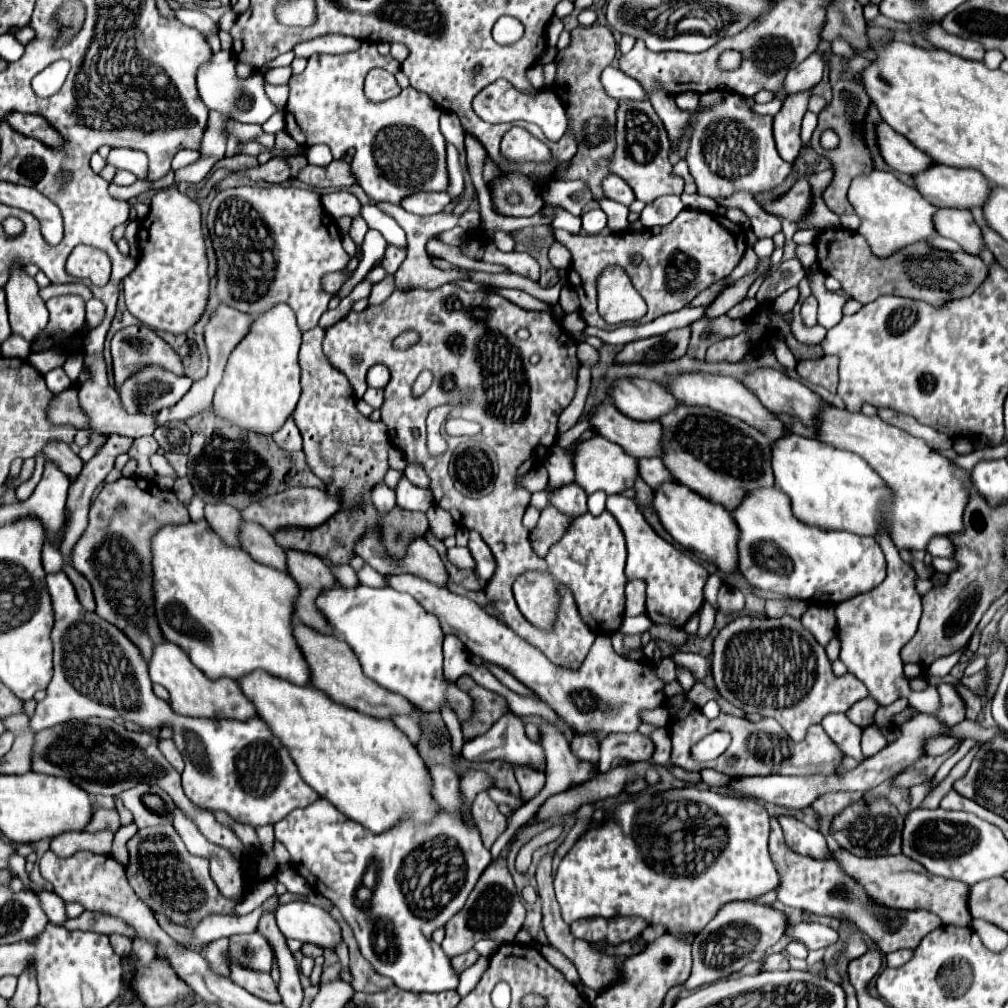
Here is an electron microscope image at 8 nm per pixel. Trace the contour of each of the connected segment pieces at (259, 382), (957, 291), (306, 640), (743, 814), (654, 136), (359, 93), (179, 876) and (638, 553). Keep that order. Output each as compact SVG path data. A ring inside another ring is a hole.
M276 304L268 312L256 314L252 328L228 358L224 378L214 394L214 412L244 430L276 432L294 412L300 398L300 338L296 316L286 304Z
M828 228L820 232L814 240L818 250L818 266L828 276L834 276L848 298L858 300L860 304L868 304L882 294L904 296L914 300L924 300L928 304L940 306L948 300L970 296L986 278L986 264L980 256L968 252L946 252L936 250L930 240L922 240L920 244L910 244L896 252L896 256L878 258L872 256L868 242L858 232L846 228Z
M294 622L292 634L310 668L310 684L316 686L318 690L326 692L334 702L354 708L368 716L376 716L376 718L392 718L392 716L414 712L414 706L404 696L388 692L388 690L380 688L374 680L364 676L356 654L344 640L336 638L334 634L324 634L324 632L316 632L314 628L306 628L300 622Z
M694 784L658 794L644 790L634 800L616 804L614 812L608 814L598 828L580 836L560 862L554 876L554 890L562 920L572 924L596 916L640 916L648 920L648 924L662 924L666 932L680 940L690 940L712 920L722 904L732 900L756 900L778 886L778 872L768 854L768 820L766 808L754 798L700 790ZM706 854L718 856L706 866ZM676 868L704 868L704 872L676 872Z
M624 100L616 110L616 150L608 164L610 174L620 176L642 202L654 202L660 196L676 194L684 190L684 180L672 174L672 164L668 162L670 142L662 120L654 112L650 100Z
M370 41L362 42L362 48L350 54L312 56L308 60L306 70L290 78L290 98L284 112L286 118L284 130L298 142L298 146L304 148L312 144L330 146L334 160L346 160L352 166L358 184L374 202L400 204L404 196L410 196L420 190L444 192L448 186L448 174L446 174L446 142L438 126L442 110L428 94L414 88L404 88L398 96L384 102L370 102L364 95L364 80L366 74L376 67L396 74L401 68L401 63L394 60L390 54L380 54L377 44Z
M172 826L138 830L128 842L128 852L130 864L126 874L134 892L152 910L164 912L172 922L194 928L208 914L234 914L236 900L228 900L218 892L210 876L208 860L192 856Z
M608 496L606 510L612 512L616 522L620 524L626 548L628 548L628 562L626 562L626 578L628 580L644 580L646 582L646 614L654 624L670 624L674 628L682 628L704 604L704 584L708 580L708 570L702 564L696 564L672 544L662 540L650 524L644 520L642 512L638 510L636 502L626 496Z

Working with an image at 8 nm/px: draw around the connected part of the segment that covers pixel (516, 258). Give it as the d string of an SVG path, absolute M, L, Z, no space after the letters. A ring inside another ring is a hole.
M488 244L482 260L484 262L494 262L494 264L504 264L514 274L526 276L530 280L538 280L540 278L538 262L530 254L526 254L526 252L500 252L494 244Z

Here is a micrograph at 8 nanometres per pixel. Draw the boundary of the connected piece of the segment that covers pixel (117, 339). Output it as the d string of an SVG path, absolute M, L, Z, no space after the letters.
M130 326L122 328L112 338L112 364L116 388L138 368L146 364L158 364L166 370L172 370L178 376L184 376L180 356L152 330Z

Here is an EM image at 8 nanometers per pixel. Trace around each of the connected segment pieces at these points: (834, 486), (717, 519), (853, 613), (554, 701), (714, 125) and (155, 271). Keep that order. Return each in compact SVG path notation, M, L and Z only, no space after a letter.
M788 434L772 442L772 472L776 486L790 498L792 514L804 524L824 530L846 530L858 536L874 536L878 530L886 532L878 504L886 502L892 492L884 488L880 476L860 456L820 440Z
M664 482L664 484L660 484L660 488L654 490L652 508L658 514L658 520L664 526L664 530L680 546L684 546L686 550L696 554L700 560L718 566L722 572L738 570L736 540L738 540L740 532L738 532L738 526L734 524L730 512L724 506L704 500L698 492L692 492L688 486L682 486L676 482Z
M878 532L876 542L880 544L886 556L888 576L872 592L864 592L836 606L838 636L842 642L840 660L846 664L850 674L854 674L860 682L864 682L870 696L878 700L878 704L886 706L896 702L898 698L906 698L908 706L916 708L918 712L935 714L940 707L940 697L936 688L928 685L924 690L914 692L910 688L908 678L902 672L904 662L900 658L900 650L916 634L922 614L922 600L914 588L916 572L910 568L910 564L902 562L888 534Z
M414 574L386 576L386 582L396 592L408 592L428 612L438 616L444 634L454 634L468 652L508 670L524 686L534 690L540 700L546 702L560 718L582 732L588 730L596 736L606 736L610 732L634 732L642 724L638 712L642 708L658 708L664 702L664 682L656 678L654 668L648 662L632 662L618 656L612 650L610 636L598 634L588 656L584 658L584 666L572 672L552 664L540 650L526 640L520 640L520 636L516 636L506 624L500 624L498 618L488 616L470 598L458 596L448 588L430 584Z
M726 92L718 106L696 116L686 162L696 180L698 194L714 200L718 196L730 196L736 190L750 194L772 190L792 172L792 164L784 162L776 152L772 118L752 114L746 100L732 92Z
M176 186L164 188L154 194L148 220L140 222L138 238L142 248L140 248L138 266L134 268L132 274L124 278L126 306L130 314L136 316L146 326L166 330L172 334L182 334L188 328L192 328L196 320L200 318L200 314L204 312L206 300L208 300L208 260L206 260L206 248L204 248L200 222L202 222L202 216L200 216L198 202L188 198L186 194L180 194Z

